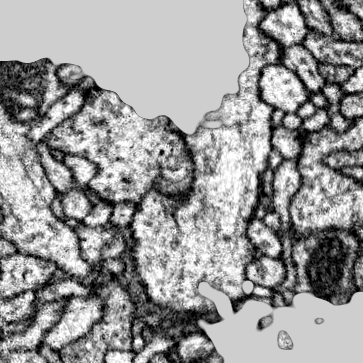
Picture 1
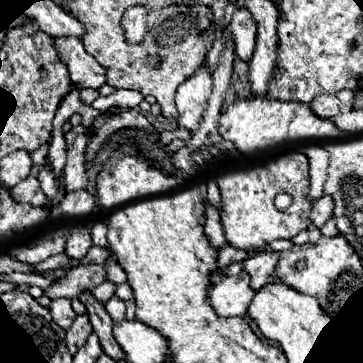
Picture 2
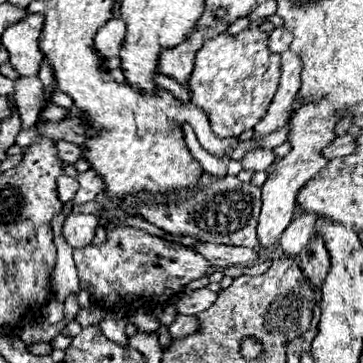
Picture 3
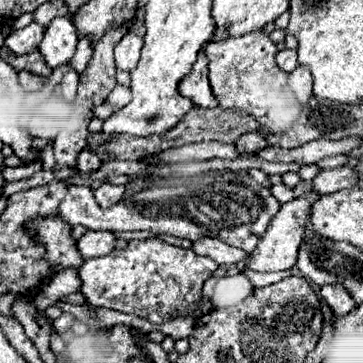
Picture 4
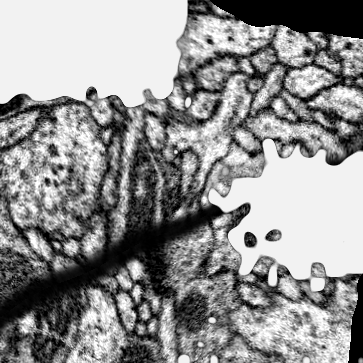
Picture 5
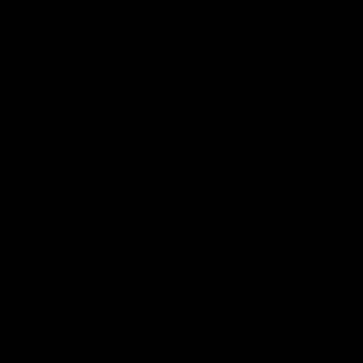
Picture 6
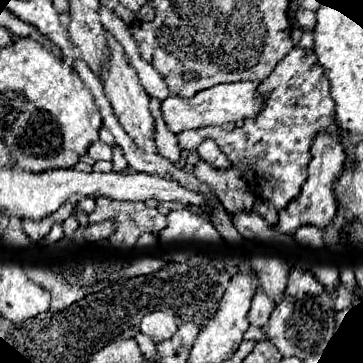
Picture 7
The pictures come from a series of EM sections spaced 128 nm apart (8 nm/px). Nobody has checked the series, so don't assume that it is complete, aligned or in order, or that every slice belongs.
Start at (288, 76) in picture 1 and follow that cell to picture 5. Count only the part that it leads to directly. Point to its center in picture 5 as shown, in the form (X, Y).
(303, 82)

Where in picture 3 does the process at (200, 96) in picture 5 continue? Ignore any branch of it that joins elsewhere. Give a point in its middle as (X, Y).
(69, 152)

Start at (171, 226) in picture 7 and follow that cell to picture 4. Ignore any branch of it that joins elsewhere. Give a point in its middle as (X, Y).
(179, 23)

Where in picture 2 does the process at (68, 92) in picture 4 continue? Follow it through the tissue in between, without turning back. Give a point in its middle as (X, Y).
(116, 308)

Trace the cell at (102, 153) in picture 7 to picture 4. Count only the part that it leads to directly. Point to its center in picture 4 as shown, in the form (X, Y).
(331, 181)

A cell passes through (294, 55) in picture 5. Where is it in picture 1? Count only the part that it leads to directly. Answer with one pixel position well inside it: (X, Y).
(285, 25)

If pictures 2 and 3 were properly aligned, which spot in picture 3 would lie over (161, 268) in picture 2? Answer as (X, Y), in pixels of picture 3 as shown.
(107, 101)

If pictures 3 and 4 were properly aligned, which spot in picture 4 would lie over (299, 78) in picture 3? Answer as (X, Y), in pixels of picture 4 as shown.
(310, 102)

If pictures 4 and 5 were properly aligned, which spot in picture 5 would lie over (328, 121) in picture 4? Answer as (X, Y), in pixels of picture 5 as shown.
(190, 308)

